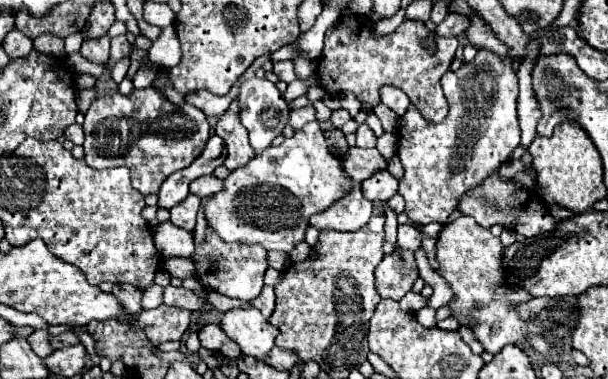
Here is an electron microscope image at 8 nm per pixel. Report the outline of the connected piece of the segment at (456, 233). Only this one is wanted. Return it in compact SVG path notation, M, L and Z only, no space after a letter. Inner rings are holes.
M462 215L452 223L446 223L436 241L436 273L450 285L454 299L448 303L452 317L462 325L472 329L474 337L482 343L484 351L496 355L508 343L518 345L526 351L532 349L530 335L546 335L544 325L534 319L522 319L516 311L518 303L532 299L524 287L512 287L506 279L502 265L504 245L500 237L494 237L490 229L480 227L472 217ZM468 319L474 319L472 323Z

